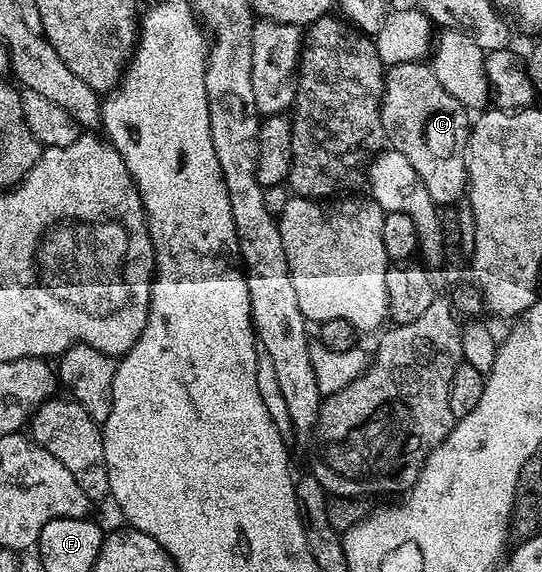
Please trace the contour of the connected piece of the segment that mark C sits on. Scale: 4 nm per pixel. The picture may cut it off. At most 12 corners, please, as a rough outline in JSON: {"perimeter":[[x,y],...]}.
{"perimeter":[[426,61],[383,79],[386,141],[440,207],[467,192],[469,111]]}

